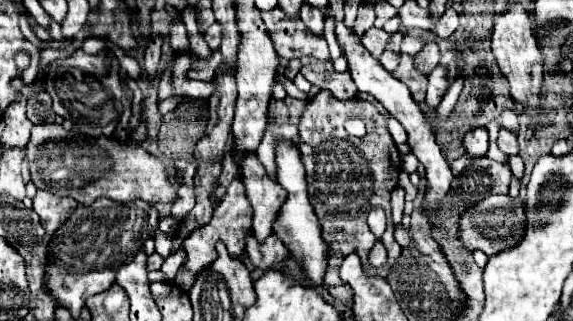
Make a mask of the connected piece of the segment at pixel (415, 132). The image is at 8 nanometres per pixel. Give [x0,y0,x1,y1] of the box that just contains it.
[337,23,453,215]

